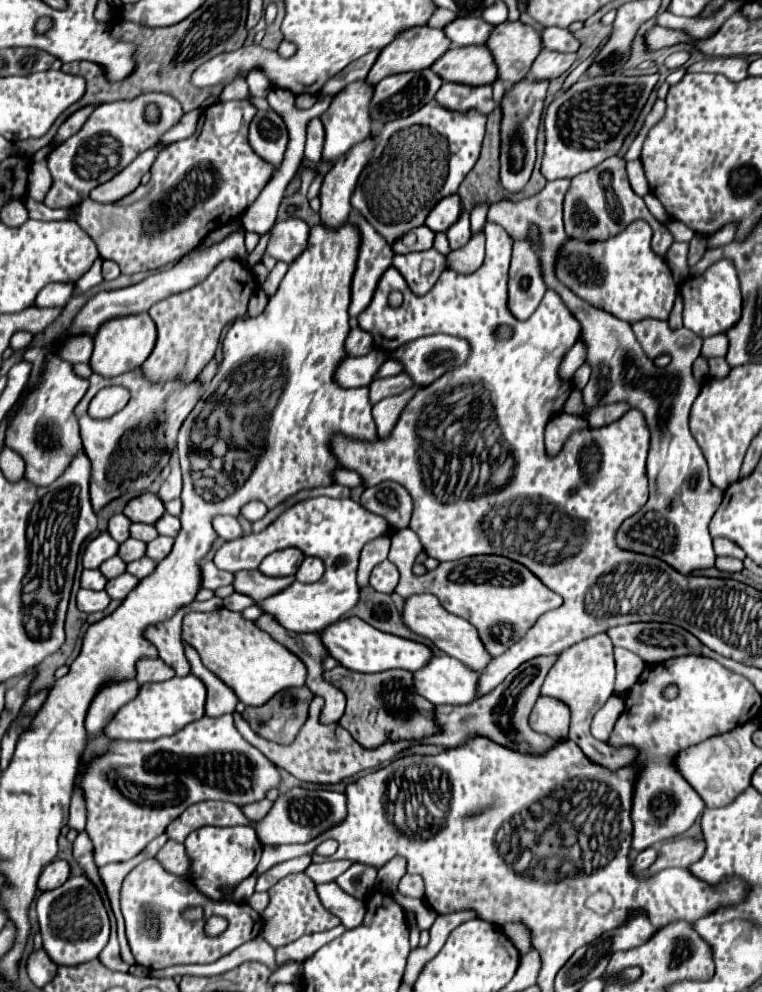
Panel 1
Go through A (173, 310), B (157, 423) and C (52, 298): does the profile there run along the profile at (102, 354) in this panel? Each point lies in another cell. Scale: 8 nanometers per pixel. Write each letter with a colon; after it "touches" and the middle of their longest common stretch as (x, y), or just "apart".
A: touches (156, 338)
B: touches (115, 376)
C: apart

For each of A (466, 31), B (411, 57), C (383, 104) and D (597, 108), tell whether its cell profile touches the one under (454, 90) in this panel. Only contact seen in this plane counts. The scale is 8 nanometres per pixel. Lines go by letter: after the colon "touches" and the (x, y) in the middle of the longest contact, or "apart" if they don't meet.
A: apart
B: apart
C: touches (438, 89)
D: apart

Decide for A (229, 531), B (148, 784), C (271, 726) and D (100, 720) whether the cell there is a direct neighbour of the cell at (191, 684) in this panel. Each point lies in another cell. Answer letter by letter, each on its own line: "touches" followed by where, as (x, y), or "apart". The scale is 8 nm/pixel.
A: apart
B: touches (160, 737)
C: apart
D: touches (120, 709)

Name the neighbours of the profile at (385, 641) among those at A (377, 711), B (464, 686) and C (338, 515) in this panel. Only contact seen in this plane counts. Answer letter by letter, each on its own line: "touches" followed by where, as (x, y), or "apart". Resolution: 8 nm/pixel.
A: touches (374, 672)
B: touches (424, 665)
C: touches (332, 623)

